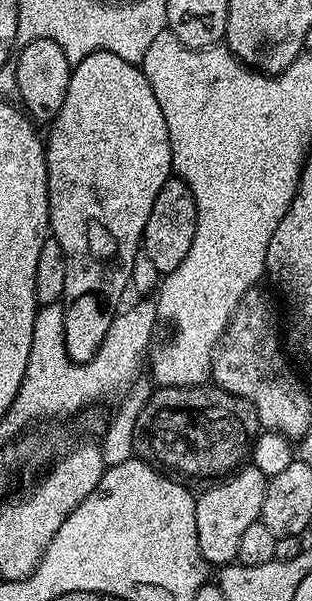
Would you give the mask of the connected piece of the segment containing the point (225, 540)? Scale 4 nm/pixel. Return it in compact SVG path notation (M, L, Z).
M250 463L245 467L239 468L226 480L203 488L197 494L196 539L198 540L198 555L201 560L206 562L207 566L221 567L237 562L238 552L240 551L240 539L244 536L244 530L247 527L252 527L252 523L256 523L261 518L267 480L268 478L253 463Z

